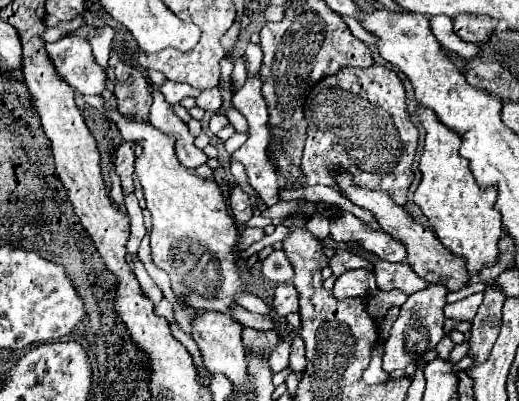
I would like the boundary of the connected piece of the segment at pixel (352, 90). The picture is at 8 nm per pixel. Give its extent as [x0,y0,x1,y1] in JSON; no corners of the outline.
[300,66,418,206]

